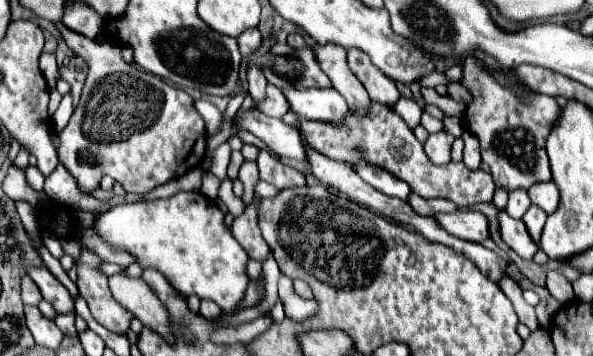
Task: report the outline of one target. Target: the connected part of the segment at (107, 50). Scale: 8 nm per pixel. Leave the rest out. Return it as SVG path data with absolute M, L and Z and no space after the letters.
M56 23L56 29L60 31L60 35L64 37L72 52L90 65L90 73L86 77L80 103L74 109L68 125L60 133L60 151L58 151L60 161L78 179L82 191L90 193L100 183L102 175L110 175L118 179L126 191L144 193L200 165L206 153L206 131L204 131L204 121L194 107L194 99L186 91L164 83L160 77L152 73L144 73L128 65L123 60L121 47L118 45L108 42L95 43L96 41L84 37L82 33L70 31L62 23Z

